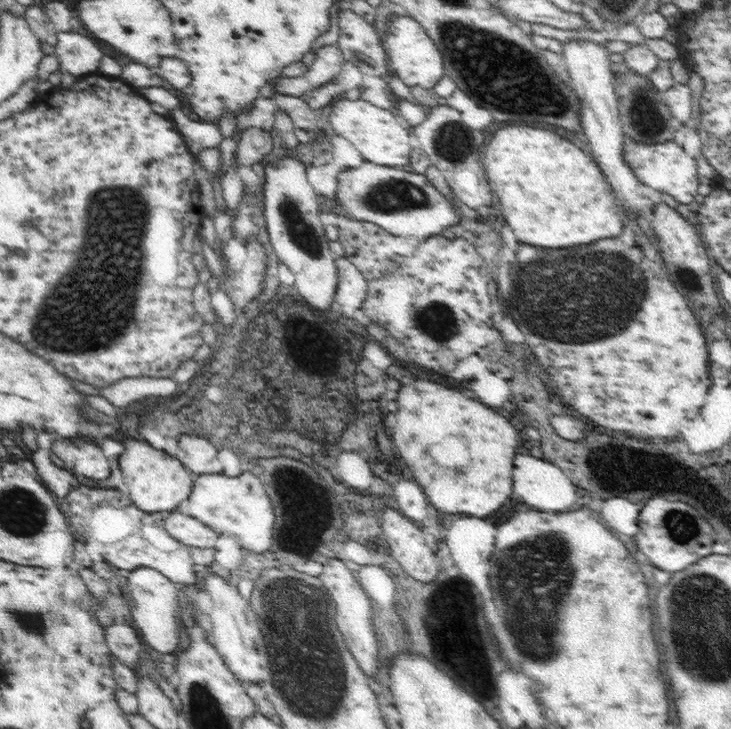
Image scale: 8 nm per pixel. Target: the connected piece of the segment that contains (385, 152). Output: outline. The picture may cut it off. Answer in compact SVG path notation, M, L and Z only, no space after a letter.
M349 96L336 99L327 118L336 134L346 138L366 161L386 167L407 169L412 158L410 130L403 128L392 114L392 110L377 107L368 101Z

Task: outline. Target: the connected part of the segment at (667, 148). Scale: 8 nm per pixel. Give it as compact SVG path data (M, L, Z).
M624 135L624 154L625 161L643 185L672 196L678 204L688 205L695 201L699 187L696 160L690 158L675 141L642 144Z

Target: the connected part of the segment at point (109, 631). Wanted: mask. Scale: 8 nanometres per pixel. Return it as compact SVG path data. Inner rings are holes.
M120 620L115 621L110 626L103 627L103 629L112 656L135 671L142 660L143 644L138 640L140 636L136 635L134 628Z

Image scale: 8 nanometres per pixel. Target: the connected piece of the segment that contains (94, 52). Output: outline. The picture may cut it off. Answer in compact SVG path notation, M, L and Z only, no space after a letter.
M58 31L57 39L55 55L59 60L60 72L68 72L76 78L97 73L105 54L96 42L73 31Z

